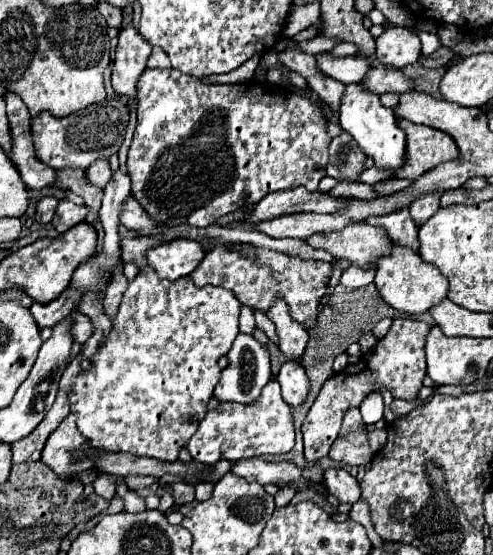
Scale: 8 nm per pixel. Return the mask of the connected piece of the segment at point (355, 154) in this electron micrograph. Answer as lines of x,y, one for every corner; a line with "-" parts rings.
344,132
330,144
330,160
326,174
338,182
356,182
358,176
364,172
364,162
366,154
360,150
360,146
356,146
354,138
348,132

